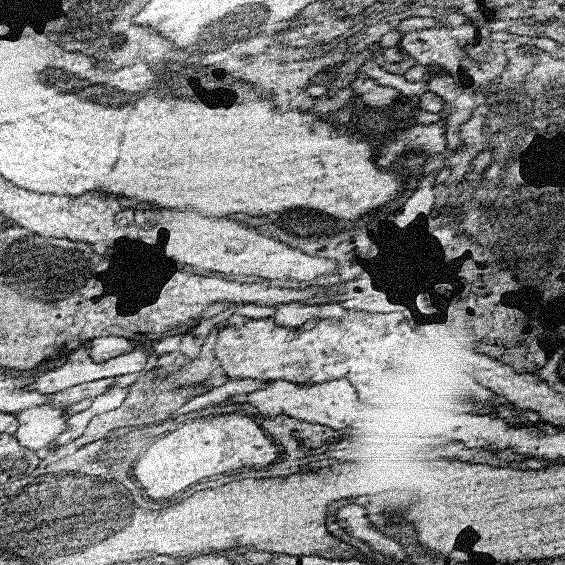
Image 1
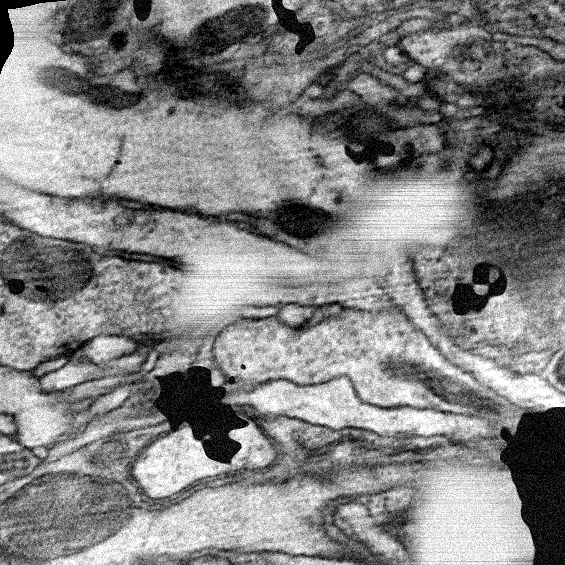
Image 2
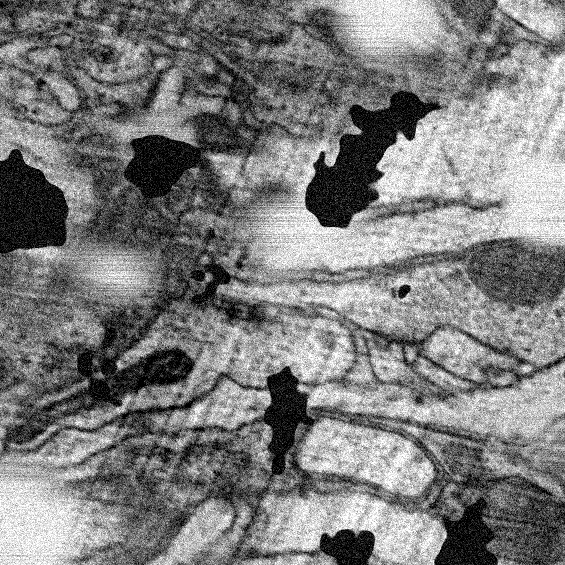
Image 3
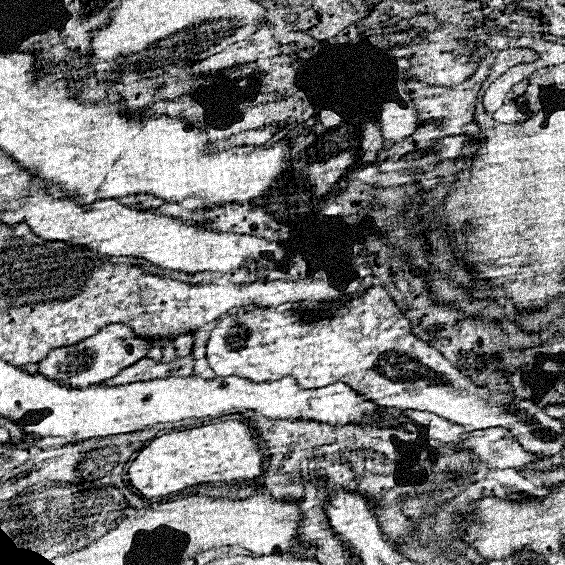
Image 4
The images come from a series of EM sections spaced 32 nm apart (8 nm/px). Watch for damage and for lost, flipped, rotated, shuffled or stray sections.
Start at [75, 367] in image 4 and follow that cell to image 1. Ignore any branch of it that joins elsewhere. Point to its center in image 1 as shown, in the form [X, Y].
[100, 349]

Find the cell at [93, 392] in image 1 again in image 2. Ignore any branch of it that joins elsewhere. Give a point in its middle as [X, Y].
[91, 390]

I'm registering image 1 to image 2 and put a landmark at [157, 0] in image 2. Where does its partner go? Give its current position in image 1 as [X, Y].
[157, 0]

